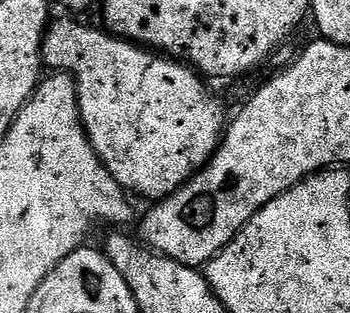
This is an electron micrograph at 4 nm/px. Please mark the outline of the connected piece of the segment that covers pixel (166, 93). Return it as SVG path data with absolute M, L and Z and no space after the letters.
M61 16L54 17L45 32L41 44L41 60L46 67L50 66L53 72L71 72L77 83L79 91L79 101L81 103L81 122L85 126L85 131L89 137L89 142L95 148L95 152L100 156L101 162L109 169L111 176L130 195L142 194L148 200L160 200L168 194L175 193L179 187L184 186L197 171L205 167L211 160L211 156L217 151L217 145L221 143L221 136L225 132L227 125L227 114L225 118L225 106L205 87L206 79L192 66L175 58L170 58L160 52L154 52L136 42L130 42L127 38L118 38L104 29L96 30L93 26L84 26L81 22L76 22L76 17Z

